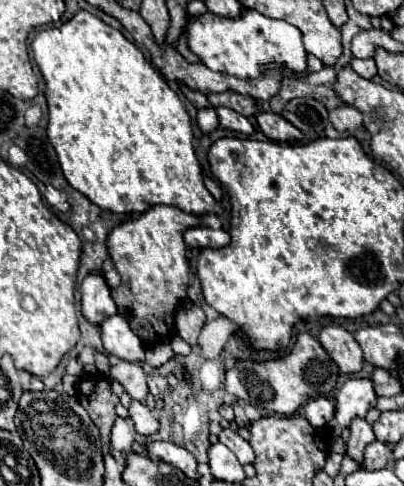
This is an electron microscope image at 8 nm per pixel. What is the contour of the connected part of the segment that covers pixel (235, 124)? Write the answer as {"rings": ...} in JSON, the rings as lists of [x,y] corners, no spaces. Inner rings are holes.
{"rings":[[[217,107],[217,115],[219,115],[219,123],[221,123],[223,129],[239,131],[239,133],[245,133],[245,135],[253,133],[253,125],[241,113],[237,113],[229,107]]]}

